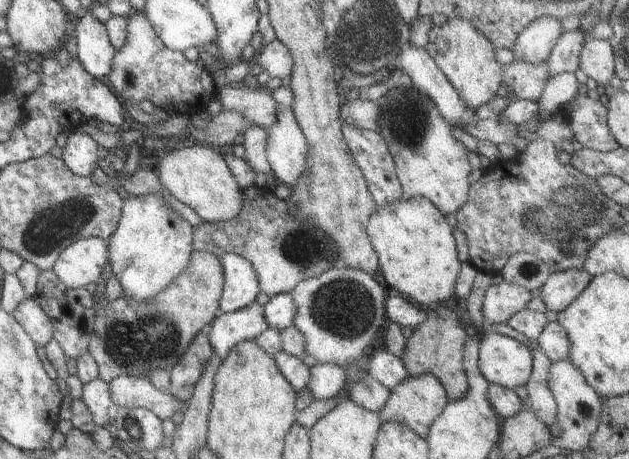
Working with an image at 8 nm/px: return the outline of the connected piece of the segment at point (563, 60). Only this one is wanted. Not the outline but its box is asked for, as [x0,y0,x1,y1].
[544,28,584,81]

